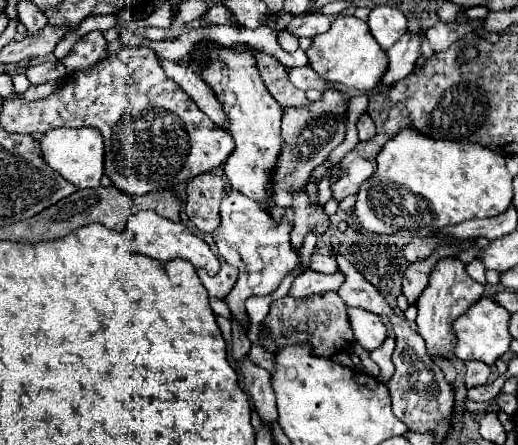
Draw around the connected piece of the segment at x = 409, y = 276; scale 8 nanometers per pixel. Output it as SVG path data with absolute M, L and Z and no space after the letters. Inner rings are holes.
M442 246L440 250L436 250L430 258L426 260L420 260L420 262L414 262L408 266L406 274L404 274L404 280L402 280L402 294L406 296L406 300L410 304L416 304L416 300L420 298L420 294L426 290L428 286L428 278L430 278L430 272L432 268L436 266L438 260L446 258L448 254L456 254L456 248L450 248L450 246Z

